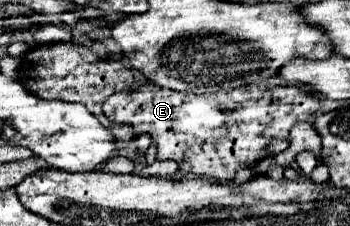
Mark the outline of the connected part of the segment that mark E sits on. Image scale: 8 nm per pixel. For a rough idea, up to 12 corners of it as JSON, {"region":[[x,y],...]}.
{"region":[[154,83],[102,105],[156,159],[234,181],[310,121],[302,87],[192,95]]}

